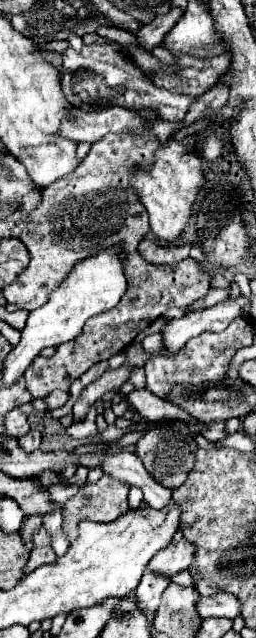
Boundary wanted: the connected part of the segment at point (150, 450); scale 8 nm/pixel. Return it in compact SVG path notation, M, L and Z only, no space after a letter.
M172 421L166 425L156 425L146 429L146 433L142 435L142 439L136 443L134 453L142 459L146 471L166 489L176 489L180 487L190 469L194 469L196 463L196 441L194 441L194 433L188 429L188 425L184 421Z

